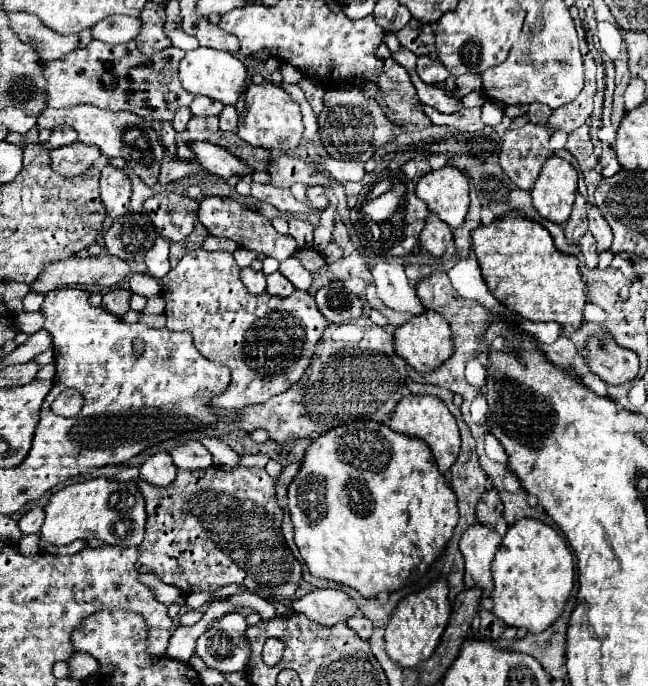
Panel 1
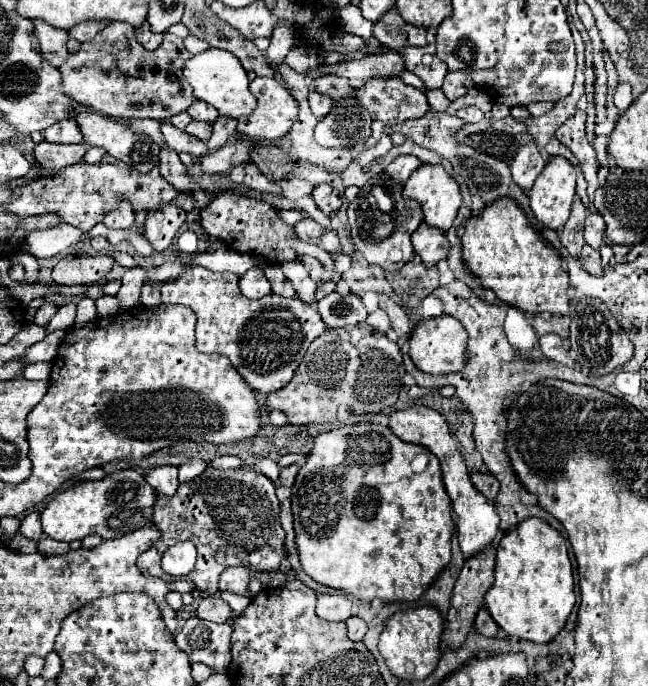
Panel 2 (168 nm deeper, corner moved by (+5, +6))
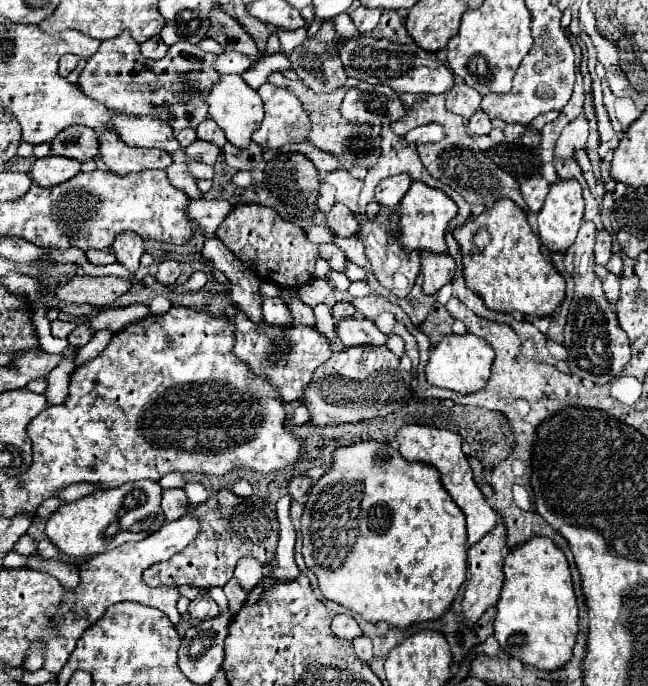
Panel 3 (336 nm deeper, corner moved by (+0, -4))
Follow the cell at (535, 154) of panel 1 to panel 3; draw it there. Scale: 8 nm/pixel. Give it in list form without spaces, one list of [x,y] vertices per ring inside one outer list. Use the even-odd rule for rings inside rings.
[[[542,176],[526,180],[522,184],[522,198],[524,198],[530,212],[534,212],[534,214],[540,212],[540,208],[544,206],[544,198],[546,198],[548,190],[550,190],[550,184]]]

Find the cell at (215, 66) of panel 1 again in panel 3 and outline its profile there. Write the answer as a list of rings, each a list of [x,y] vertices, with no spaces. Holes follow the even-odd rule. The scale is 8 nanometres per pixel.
[[[224,74],[222,80],[214,86],[214,90],[208,96],[208,112],[210,118],[224,130],[226,140],[234,144],[236,148],[248,148],[252,142],[252,134],[258,130],[258,126],[264,120],[262,100],[256,90],[252,90],[240,74]]]

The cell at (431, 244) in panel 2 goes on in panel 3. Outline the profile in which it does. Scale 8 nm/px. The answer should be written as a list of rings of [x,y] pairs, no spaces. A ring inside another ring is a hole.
[[[420,254],[422,288],[428,296],[436,294],[444,284],[452,282],[456,264],[450,254]]]

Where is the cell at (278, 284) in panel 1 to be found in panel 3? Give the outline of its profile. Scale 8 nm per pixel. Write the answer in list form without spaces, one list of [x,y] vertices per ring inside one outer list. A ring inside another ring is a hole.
[[[290,300],[288,306],[290,306],[292,318],[294,318],[296,324],[304,324],[304,326],[310,326],[310,328],[316,326],[314,312],[312,312],[312,308],[308,304],[304,304],[302,300]]]

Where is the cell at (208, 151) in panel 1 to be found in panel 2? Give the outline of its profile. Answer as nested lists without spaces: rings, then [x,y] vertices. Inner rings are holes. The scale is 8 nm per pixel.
[[[163,124],[161,132],[163,132],[165,142],[169,144],[169,148],[175,150],[175,152],[187,152],[195,158],[211,154],[211,150],[207,148],[207,144],[203,140],[197,140],[195,136],[189,136],[185,130],[175,128],[173,124]]]

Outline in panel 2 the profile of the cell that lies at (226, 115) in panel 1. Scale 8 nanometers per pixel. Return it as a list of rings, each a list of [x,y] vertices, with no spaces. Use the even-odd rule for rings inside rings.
[[[219,116],[219,120],[213,122],[213,134],[211,134],[211,138],[207,140],[207,144],[211,146],[211,150],[221,148],[227,140],[235,138],[235,136],[237,136],[235,126],[237,126],[237,122],[235,122],[233,118],[229,118],[229,116]]]

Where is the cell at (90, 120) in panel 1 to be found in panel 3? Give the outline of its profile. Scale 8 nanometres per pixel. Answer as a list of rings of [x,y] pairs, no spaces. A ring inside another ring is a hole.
[[[108,130],[100,134],[100,158],[106,162],[110,172],[118,176],[128,176],[148,168],[166,170],[172,164],[172,156],[168,152],[130,148],[124,142],[118,142],[118,138]]]

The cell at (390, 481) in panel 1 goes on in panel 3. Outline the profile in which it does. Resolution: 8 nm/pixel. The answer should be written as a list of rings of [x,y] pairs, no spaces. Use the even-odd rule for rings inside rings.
[[[368,440],[368,442],[338,448],[334,452],[332,468],[308,492],[308,502],[306,502],[306,508],[304,508],[304,514],[302,514],[300,532],[302,532],[302,540],[304,540],[302,542],[304,562],[316,574],[318,588],[324,594],[324,598],[332,600],[336,604],[342,604],[344,608],[360,614],[366,622],[386,622],[390,626],[406,630],[408,626],[412,626],[416,622],[438,620],[448,612],[452,600],[456,598],[460,586],[466,580],[466,566],[468,566],[468,560],[466,560],[466,536],[468,534],[466,534],[464,512],[458,508],[458,504],[450,498],[450,494],[442,486],[438,470],[434,470],[432,466],[426,466],[426,464],[406,462],[398,450],[394,450],[390,444],[384,444],[384,442]]]

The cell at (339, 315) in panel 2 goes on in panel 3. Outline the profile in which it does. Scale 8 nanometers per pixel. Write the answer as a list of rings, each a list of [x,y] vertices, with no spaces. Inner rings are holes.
[[[344,318],[338,320],[338,338],[340,342],[350,348],[350,346],[362,346],[362,344],[372,344],[372,346],[384,346],[386,344],[386,334],[382,334],[374,322],[366,318]]]

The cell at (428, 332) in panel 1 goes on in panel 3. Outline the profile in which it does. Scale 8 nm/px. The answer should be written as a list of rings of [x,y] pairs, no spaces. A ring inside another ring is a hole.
[[[450,334],[444,336],[442,342],[432,350],[430,362],[426,366],[426,378],[432,386],[448,388],[458,394],[474,394],[486,386],[492,372],[492,364],[494,364],[494,348],[486,340],[474,334],[464,336]]]

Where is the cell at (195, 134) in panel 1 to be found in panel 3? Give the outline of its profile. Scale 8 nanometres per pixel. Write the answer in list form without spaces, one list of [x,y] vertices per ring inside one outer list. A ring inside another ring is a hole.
[[[202,140],[192,142],[184,152],[190,160],[204,162],[204,164],[210,164],[210,166],[214,166],[214,162],[218,160],[218,154],[220,154],[218,146],[210,146],[210,142],[202,142]]]

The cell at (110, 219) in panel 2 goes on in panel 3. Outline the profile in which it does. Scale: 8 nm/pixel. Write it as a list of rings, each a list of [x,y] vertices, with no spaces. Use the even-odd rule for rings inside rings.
[[[120,234],[112,246],[116,262],[122,264],[130,274],[136,274],[140,266],[140,256],[144,254],[144,242],[138,234]]]

